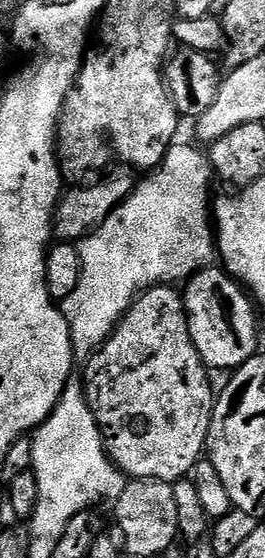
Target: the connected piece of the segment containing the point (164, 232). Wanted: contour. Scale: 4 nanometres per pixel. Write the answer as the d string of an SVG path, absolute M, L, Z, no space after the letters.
M172 144L158 169L132 188L129 196L99 226L78 242L81 255L81 279L69 299L61 302L69 323L75 360L85 363L111 337L119 320L141 294L157 285L186 282L194 273L208 268L217 257L217 233L213 228L213 170L206 152L191 145Z

